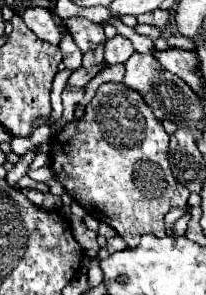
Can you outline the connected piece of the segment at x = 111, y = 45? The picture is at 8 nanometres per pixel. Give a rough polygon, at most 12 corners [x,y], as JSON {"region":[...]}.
{"region":[[124,36],[106,42],[108,64],[126,62],[134,54],[132,42]]}

